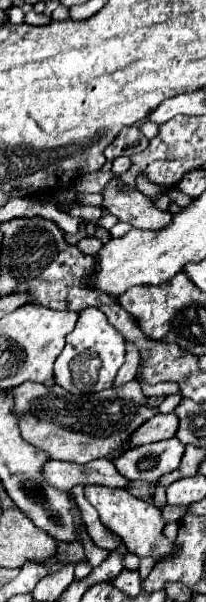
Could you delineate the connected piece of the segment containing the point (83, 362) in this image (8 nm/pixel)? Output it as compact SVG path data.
M87 307L79 311L79 321L65 339L65 349L55 359L55 383L61 385L63 381L61 387L69 393L103 391L107 387L103 383L111 383L125 361L125 337L113 325L109 325L105 313L101 313L97 307Z

